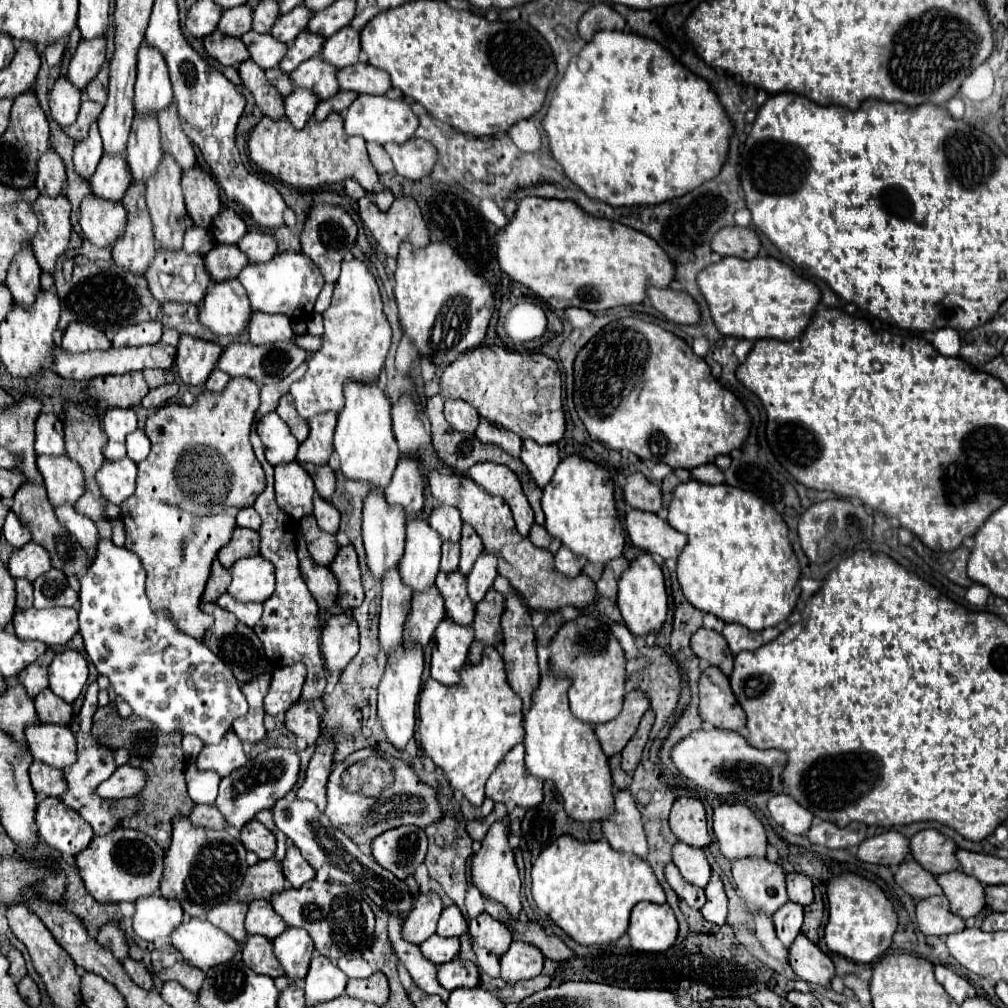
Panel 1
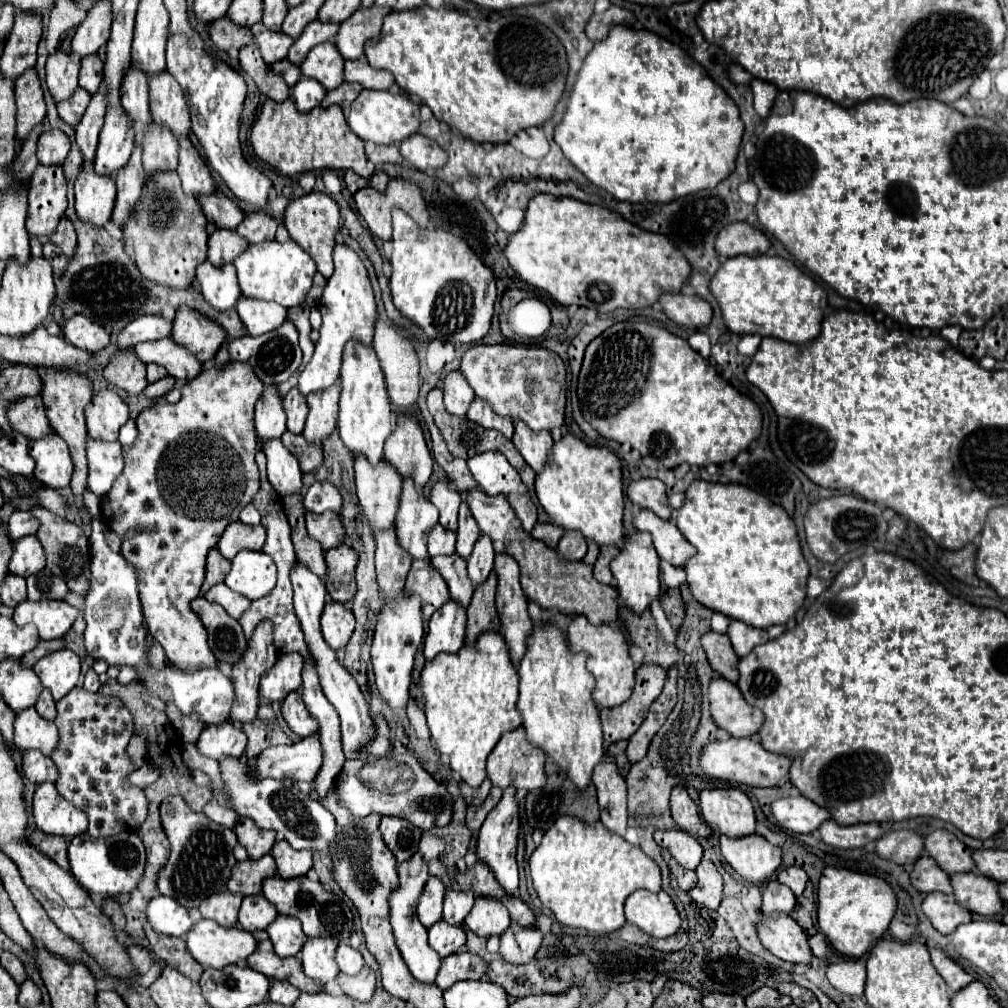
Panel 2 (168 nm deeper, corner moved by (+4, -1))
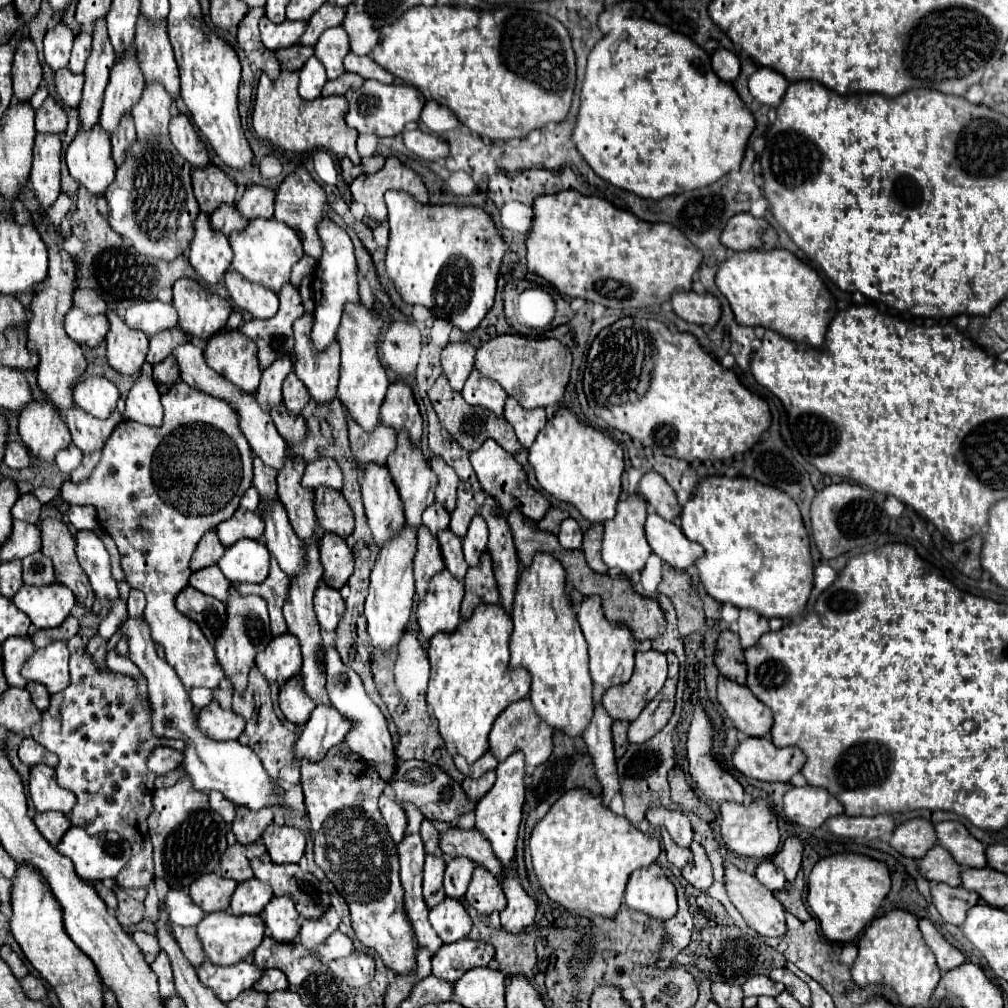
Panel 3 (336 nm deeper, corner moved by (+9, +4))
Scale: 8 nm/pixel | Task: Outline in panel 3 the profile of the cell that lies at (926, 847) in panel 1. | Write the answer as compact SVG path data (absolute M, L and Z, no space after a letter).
M944 821L936 825L936 835L938 835L938 845L948 849L956 863L962 869L968 867L986 867L986 847L970 835L970 831L960 823L960 821Z

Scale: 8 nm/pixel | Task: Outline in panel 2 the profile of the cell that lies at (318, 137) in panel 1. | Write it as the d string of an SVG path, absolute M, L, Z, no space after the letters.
M267 100L257 116L255 126L251 128L251 146L259 160L271 164L285 176L299 176L313 170L353 170L365 180L371 178L363 140L349 130L339 106L319 106L307 114L301 114L297 112L293 100L285 100L281 104Z

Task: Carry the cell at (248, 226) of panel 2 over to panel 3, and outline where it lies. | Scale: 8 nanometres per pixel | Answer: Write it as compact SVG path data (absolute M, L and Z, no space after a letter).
M248 185L242 199L236 201L236 207L248 221L256 217L270 219L274 215L274 191L260 185Z

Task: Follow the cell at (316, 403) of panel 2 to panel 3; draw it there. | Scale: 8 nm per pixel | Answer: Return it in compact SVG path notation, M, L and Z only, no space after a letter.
M306 311L298 321L294 321L294 373L306 385L314 401L330 401L336 397L338 387L338 367L340 349L338 341L318 353L310 341L310 331L314 325L314 315Z

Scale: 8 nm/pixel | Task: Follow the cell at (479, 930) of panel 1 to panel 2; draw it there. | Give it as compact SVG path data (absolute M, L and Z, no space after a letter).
M493 898L475 900L473 910L465 918L465 928L481 938L503 936L509 924L511 924L511 920L509 920L505 906L495 902Z

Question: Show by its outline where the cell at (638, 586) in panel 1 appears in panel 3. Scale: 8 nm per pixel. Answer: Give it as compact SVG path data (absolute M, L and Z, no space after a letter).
M630 493L626 499L618 501L616 517L604 523L604 541L602 541L602 561L610 569L622 569L624 575L636 573L646 565L648 555L652 553L646 535L644 535L644 521L646 521L646 499L642 493Z

